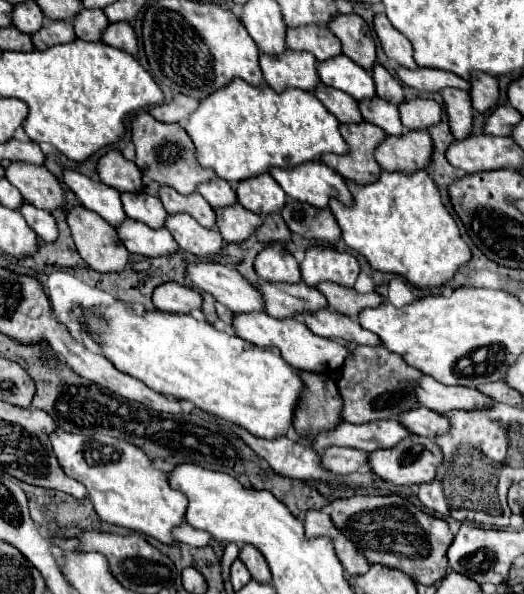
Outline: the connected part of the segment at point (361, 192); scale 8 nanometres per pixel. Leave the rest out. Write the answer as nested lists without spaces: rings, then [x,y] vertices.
[[[382,170],[378,182],[368,186],[348,182],[348,188],[354,204],[344,206],[332,200],[330,210],[342,228],[348,248],[362,254],[374,270],[402,276],[416,288],[440,288],[454,278],[460,266],[472,260],[456,220],[446,210],[438,186],[426,172],[406,176]]]

